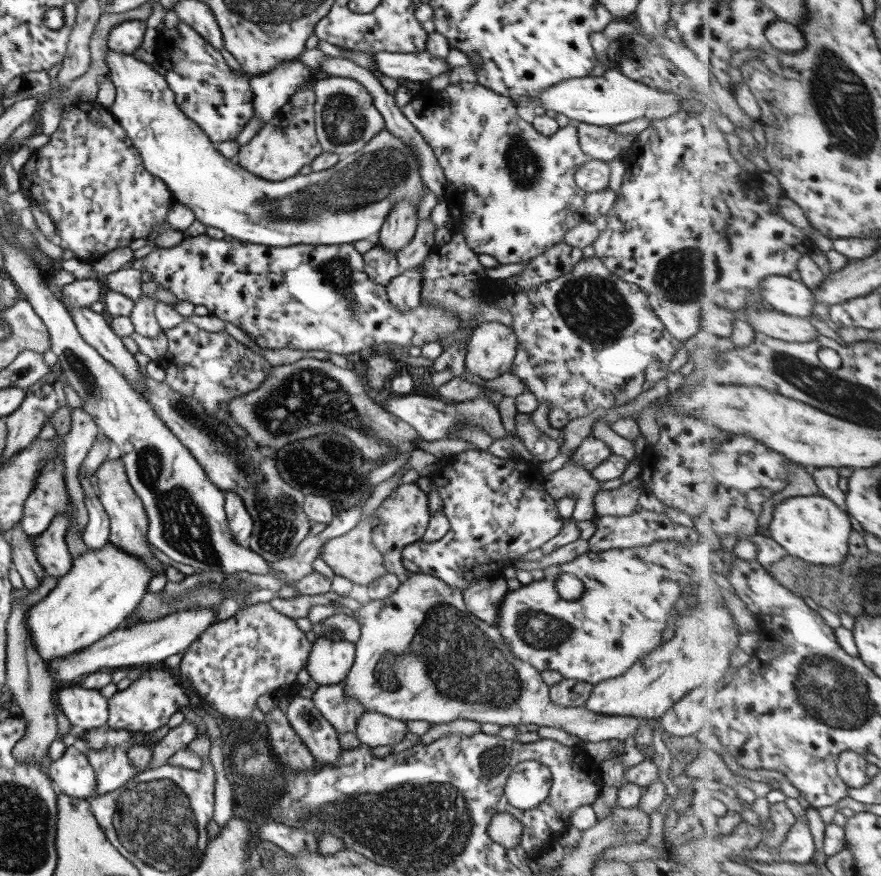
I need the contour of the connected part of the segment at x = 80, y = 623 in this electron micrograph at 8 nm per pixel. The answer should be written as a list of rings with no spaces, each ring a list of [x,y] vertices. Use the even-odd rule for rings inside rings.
[[[110,540],[105,548],[88,549],[83,556],[74,559],[70,571],[59,578],[57,586],[41,602],[27,610],[25,624],[40,658],[45,663],[62,660],[64,656],[76,654],[76,652],[92,646],[100,638],[115,632],[142,602],[147,593],[148,584],[154,576],[156,574],[150,567],[146,567],[139,559],[121,552],[120,548],[110,543]]]

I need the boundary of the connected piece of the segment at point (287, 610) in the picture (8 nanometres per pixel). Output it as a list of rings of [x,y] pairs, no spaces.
[[[329,591],[325,594],[315,595],[315,596],[300,596],[285,600],[284,598],[276,598],[269,602],[269,604],[284,616],[292,618],[296,621],[298,618],[308,617],[308,613],[312,607],[315,606],[326,606],[330,605],[331,602],[336,602],[344,605],[345,607],[356,612],[358,608],[358,602],[356,600],[348,600],[348,596],[340,596],[334,591]]]

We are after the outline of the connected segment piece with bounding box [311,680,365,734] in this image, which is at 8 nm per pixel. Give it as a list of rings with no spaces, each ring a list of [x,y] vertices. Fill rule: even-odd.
[[[345,680],[341,684],[320,686],[311,699],[337,734],[354,732],[360,716],[365,712],[359,701],[348,699],[344,695],[344,682]]]

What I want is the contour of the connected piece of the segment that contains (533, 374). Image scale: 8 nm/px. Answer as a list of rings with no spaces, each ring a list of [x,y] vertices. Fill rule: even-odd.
[[[582,257],[572,271],[513,295],[514,302],[508,309],[512,313],[517,354],[508,372],[523,380],[524,391],[532,392],[538,404],[550,403],[549,424],[556,429],[562,430],[570,420],[586,416],[596,408],[626,404],[660,379],[677,374],[691,352],[664,328],[642,287],[613,275],[600,257]]]

